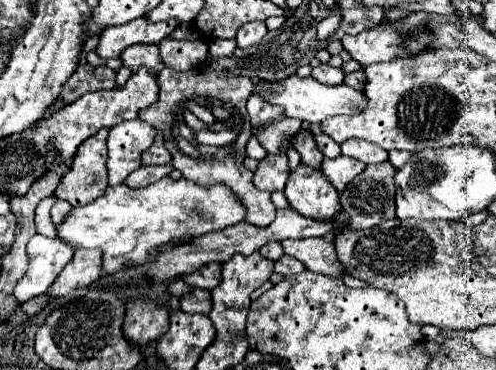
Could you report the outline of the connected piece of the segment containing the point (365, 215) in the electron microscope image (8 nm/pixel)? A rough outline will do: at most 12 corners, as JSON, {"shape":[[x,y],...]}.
{"shape":[[367,165],[341,193],[349,229],[395,219],[395,167]]}

